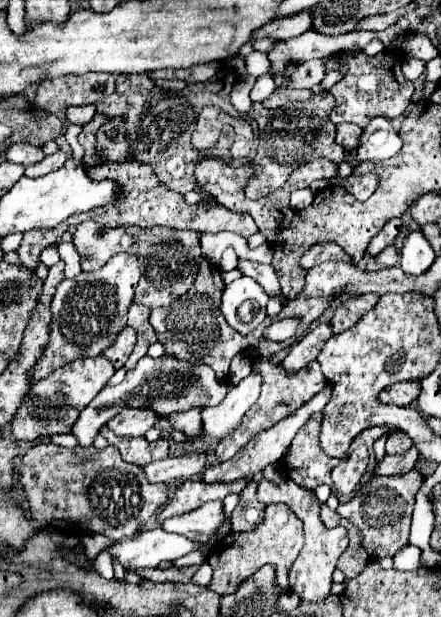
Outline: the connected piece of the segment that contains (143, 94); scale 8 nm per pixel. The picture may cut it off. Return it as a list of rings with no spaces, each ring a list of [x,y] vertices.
[[[225,67],[225,69],[219,69],[213,75],[213,79],[205,83],[187,85],[183,91],[165,91],[165,89],[155,87],[155,83],[149,79],[147,73],[145,75],[119,75],[115,93],[95,103],[97,105],[95,119],[83,125],[83,131],[79,133],[79,143],[85,149],[83,165],[85,167],[99,165],[97,155],[95,155],[95,133],[107,119],[121,115],[127,121],[127,129],[129,129],[127,139],[133,145],[135,161],[149,163],[165,187],[177,193],[193,191],[197,187],[197,181],[193,179],[193,163],[197,161],[199,151],[191,145],[191,133],[195,131],[197,115],[201,113],[205,105],[217,105],[225,113],[237,117],[239,113],[233,109],[229,101],[229,93],[233,85],[237,83],[237,79],[239,75],[231,67]]]

